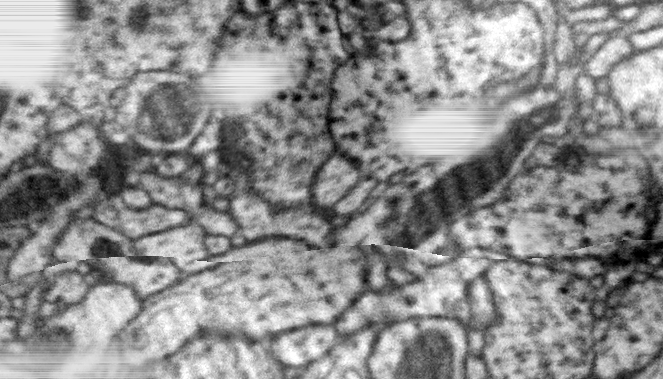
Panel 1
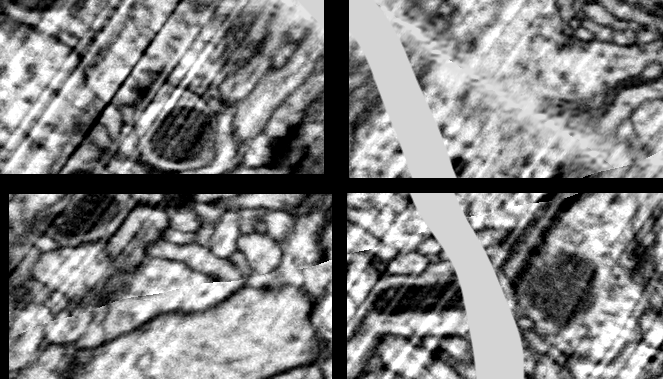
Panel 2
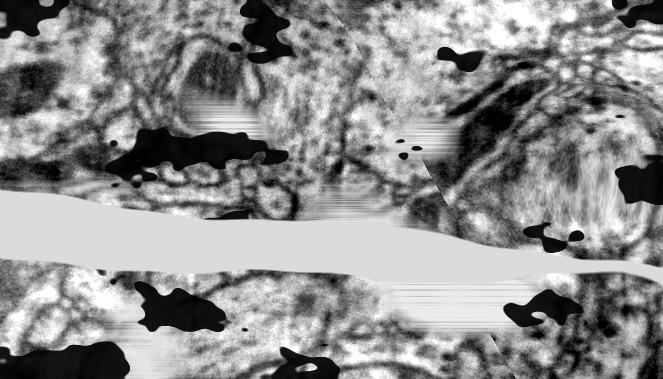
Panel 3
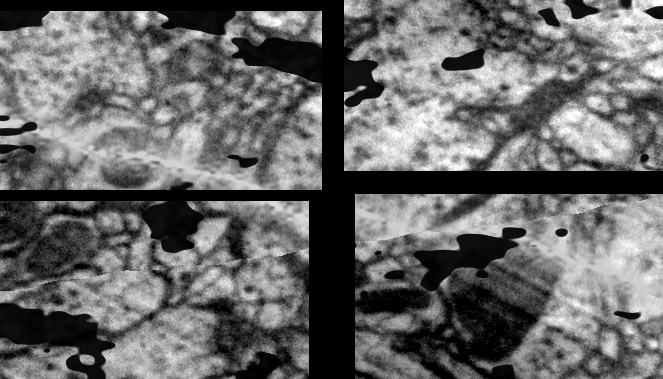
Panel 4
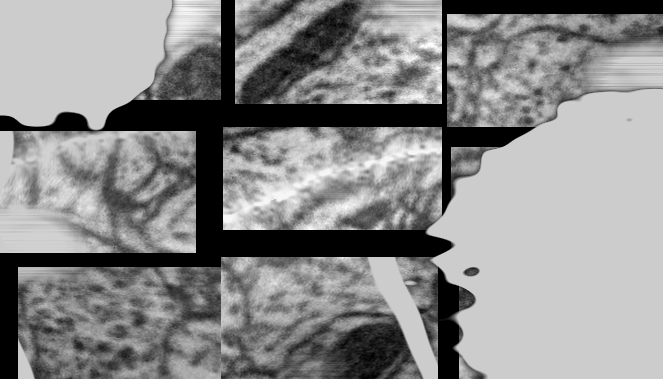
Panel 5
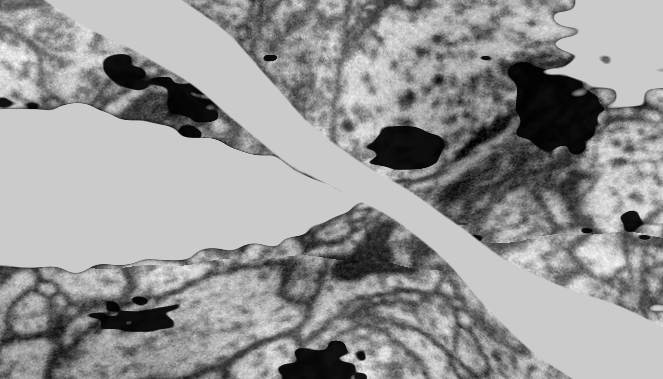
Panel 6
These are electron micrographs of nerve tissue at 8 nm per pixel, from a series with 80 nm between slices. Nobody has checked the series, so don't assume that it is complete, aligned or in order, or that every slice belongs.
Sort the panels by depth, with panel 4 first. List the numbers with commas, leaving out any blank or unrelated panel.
4, 2, 6, 3, 1, 5

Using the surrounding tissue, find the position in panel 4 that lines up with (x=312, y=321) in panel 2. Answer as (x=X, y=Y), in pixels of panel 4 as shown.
(x=246, y=329)

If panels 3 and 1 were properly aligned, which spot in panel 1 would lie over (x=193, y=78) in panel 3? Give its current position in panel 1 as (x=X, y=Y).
(x=151, y=103)

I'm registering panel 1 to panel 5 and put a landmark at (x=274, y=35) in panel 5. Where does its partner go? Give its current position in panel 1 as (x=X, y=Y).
(x=428, y=174)

